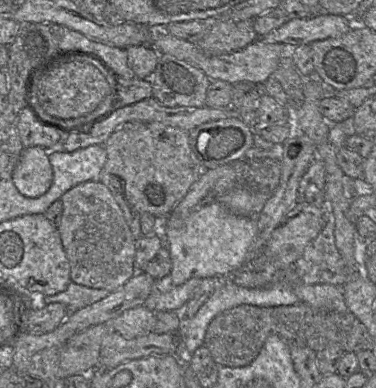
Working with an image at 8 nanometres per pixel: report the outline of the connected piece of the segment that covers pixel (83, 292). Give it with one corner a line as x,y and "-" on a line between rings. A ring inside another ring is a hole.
71,281
65,291
41,297
38,305
62,303
68,308
69,313
71,313
102,300
108,294
109,292
105,289
89,288

